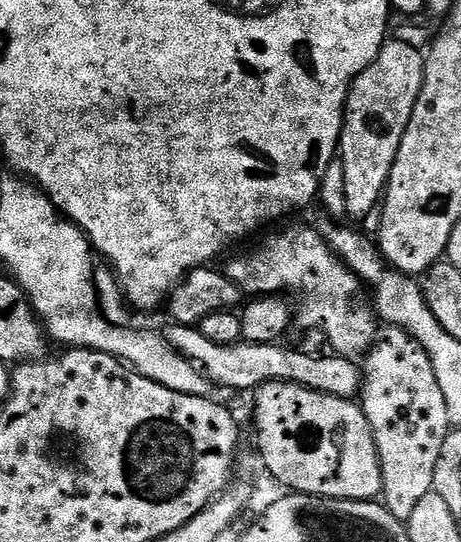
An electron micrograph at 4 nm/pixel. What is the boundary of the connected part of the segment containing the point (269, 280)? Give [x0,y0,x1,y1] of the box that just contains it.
[224,228,380,357]

